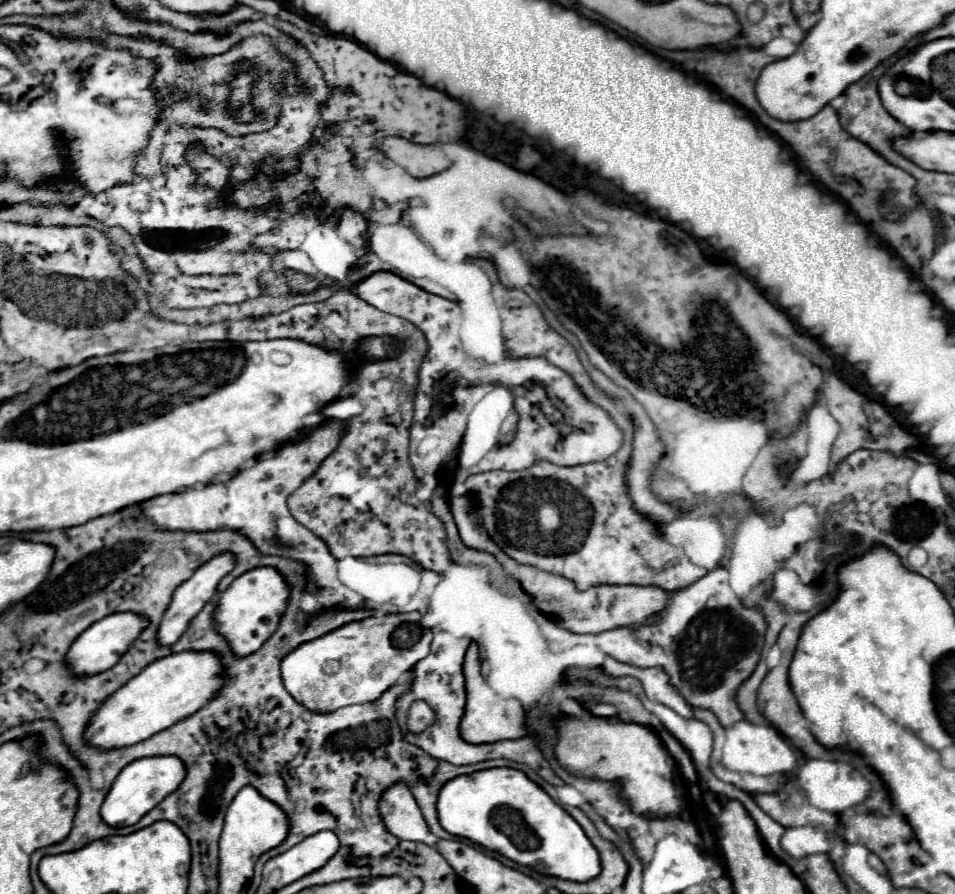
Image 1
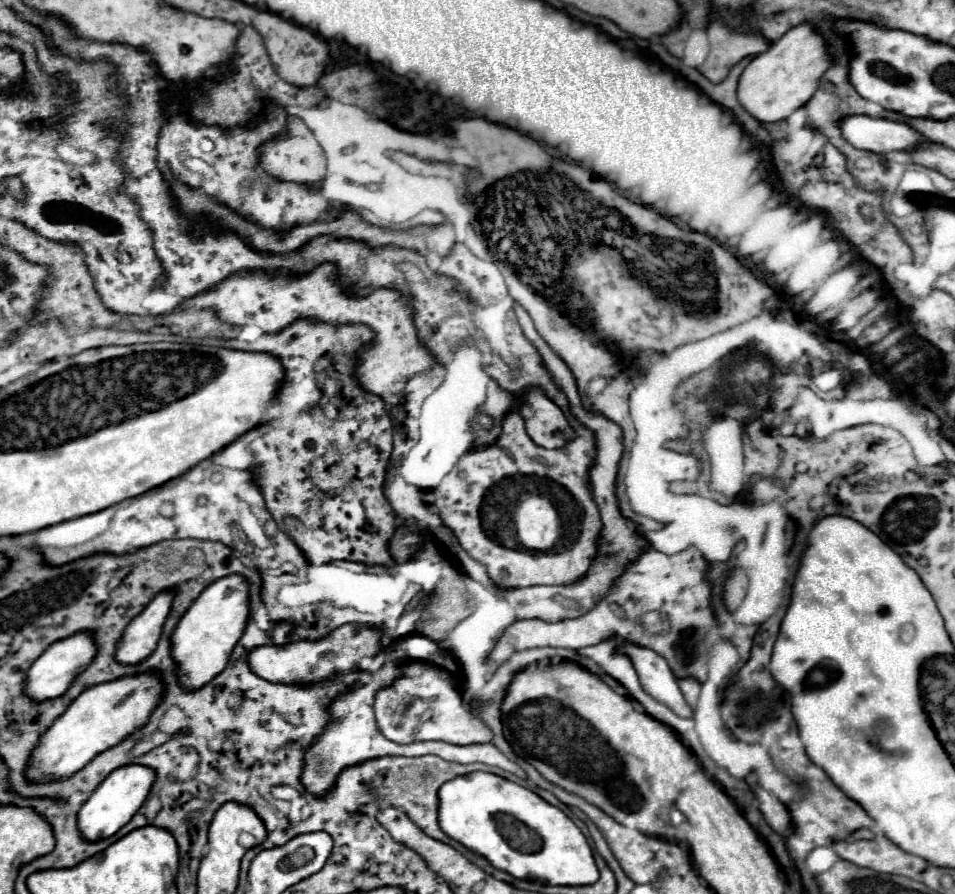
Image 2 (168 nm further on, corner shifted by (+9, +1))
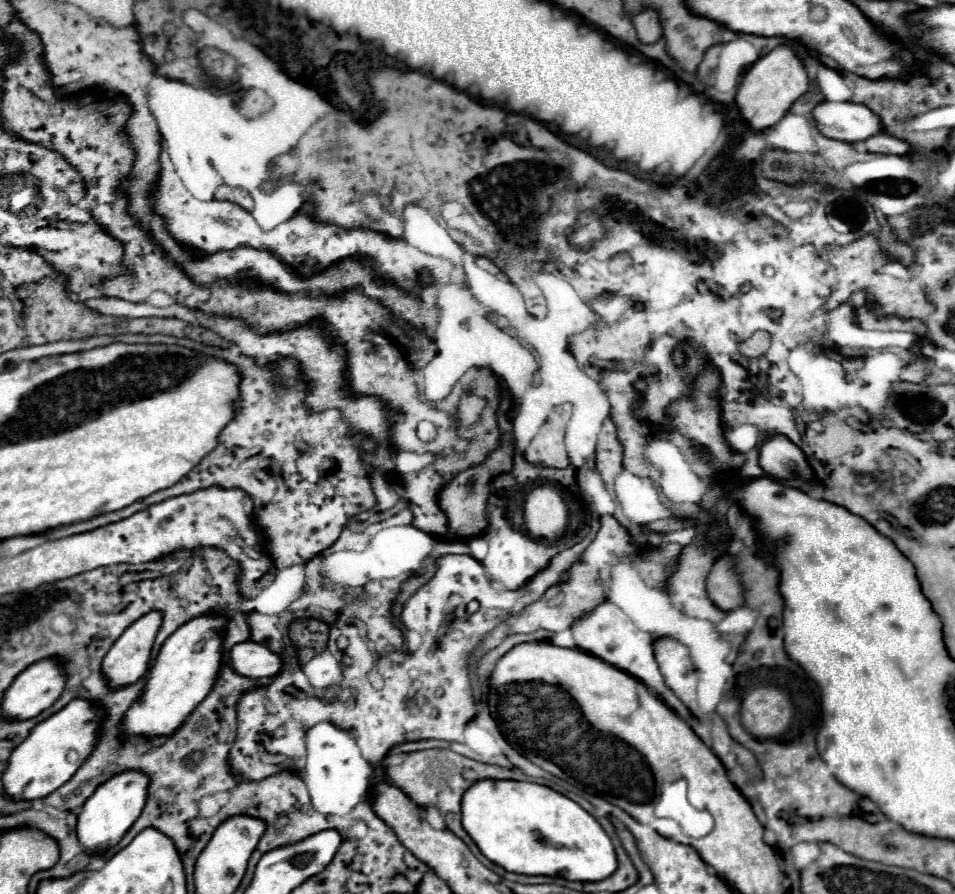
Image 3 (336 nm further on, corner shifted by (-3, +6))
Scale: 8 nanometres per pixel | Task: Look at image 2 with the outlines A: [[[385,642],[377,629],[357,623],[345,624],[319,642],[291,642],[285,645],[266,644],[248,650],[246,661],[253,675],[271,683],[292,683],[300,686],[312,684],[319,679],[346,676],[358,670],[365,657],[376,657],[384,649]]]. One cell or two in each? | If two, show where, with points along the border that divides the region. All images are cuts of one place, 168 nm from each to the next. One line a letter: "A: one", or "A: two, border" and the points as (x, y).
A: one

